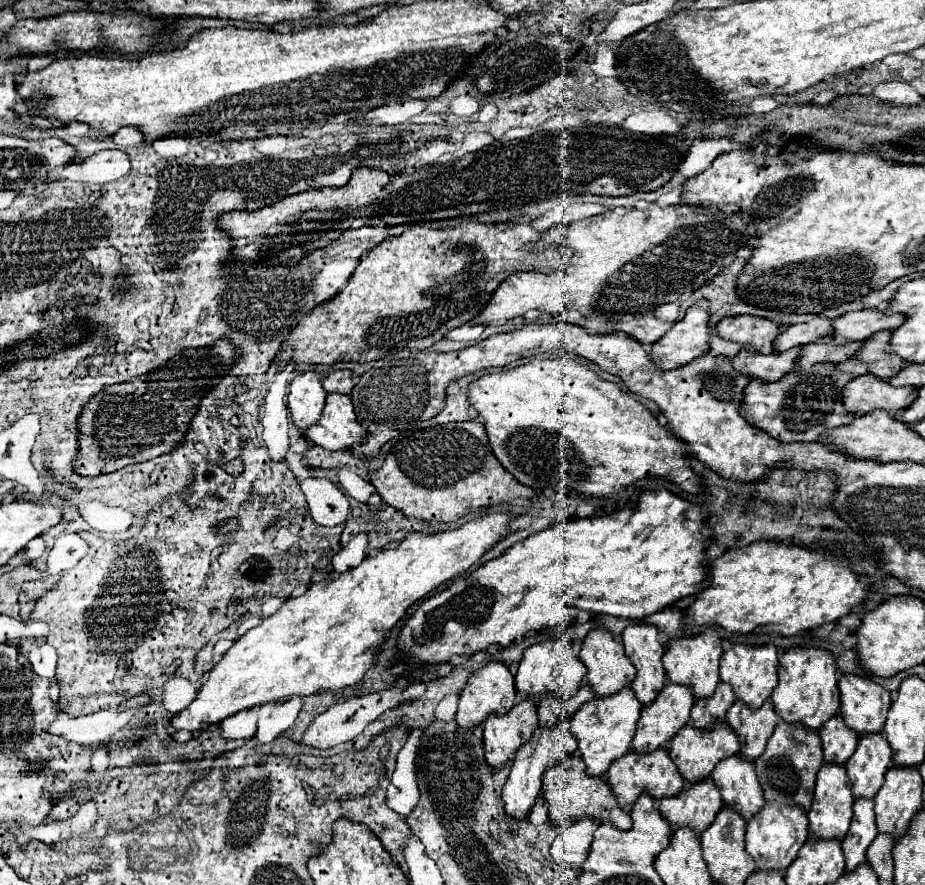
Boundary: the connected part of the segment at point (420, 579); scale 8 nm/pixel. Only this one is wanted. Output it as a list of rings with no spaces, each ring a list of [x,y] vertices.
[[[492,513],[492,515],[484,515],[484,517],[480,517],[480,519],[468,521],[468,523],[464,523],[462,527],[458,527],[458,529],[454,529],[454,531],[442,531],[442,533],[436,533],[436,535],[410,533],[404,541],[400,541],[400,545],[398,545],[396,549],[384,549],[384,551],[380,551],[380,553],[376,553],[376,555],[368,555],[358,567],[354,567],[354,569],[350,569],[350,571],[346,571],[346,573],[328,573],[320,583],[312,583],[304,595],[300,595],[300,597],[296,597],[296,599],[286,599],[286,601],[282,603],[282,607],[280,607],[274,615],[262,619],[260,625],[256,625],[254,629],[250,629],[244,637],[236,639],[234,645],[224,653],[224,657],[212,667],[212,671],[208,673],[208,679],[206,679],[206,681],[202,683],[202,687],[198,689],[196,699],[194,699],[186,709],[182,709],[180,713],[176,713],[176,715],[170,719],[170,725],[174,727],[174,731],[186,729],[186,731],[190,731],[190,733],[196,733],[196,731],[200,731],[204,725],[218,725],[218,723],[222,723],[226,717],[236,715],[236,713],[246,711],[246,709],[252,709],[252,707],[258,707],[258,705],[266,705],[266,703],[272,703],[272,701],[288,699],[288,697],[292,697],[292,695],[306,697],[306,695],[318,693],[320,689],[324,689],[324,691],[326,691],[326,689],[332,689],[332,691],[334,691],[334,689],[342,689],[342,687],[354,685],[354,683],[360,681],[362,675],[372,667],[376,649],[384,643],[386,633],[404,617],[404,613],[408,611],[408,607],[414,605],[414,603],[416,603],[418,599],[422,599],[424,595],[428,595],[430,591],[434,591],[434,589],[436,589],[438,585],[442,585],[444,581],[450,581],[452,577],[456,577],[456,575],[464,573],[464,571],[468,571],[490,547],[494,547],[500,539],[506,537],[508,523],[510,523],[510,521],[512,521],[512,517],[506,515],[506,513]]]

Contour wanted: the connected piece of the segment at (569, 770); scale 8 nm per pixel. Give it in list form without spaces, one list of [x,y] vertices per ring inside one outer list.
[[[568,755],[560,765],[548,769],[542,779],[542,797],[548,805],[548,819],[556,827],[568,827],[578,819],[590,817],[598,823],[612,823],[622,831],[628,831],[632,827],[632,819],[626,809],[618,805],[618,801],[612,797],[610,787],[602,777],[588,777],[584,769],[584,761],[576,755]]]

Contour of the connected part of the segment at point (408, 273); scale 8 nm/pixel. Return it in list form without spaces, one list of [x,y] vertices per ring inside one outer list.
[[[464,221],[454,229],[428,229],[424,225],[408,225],[400,237],[386,239],[374,247],[364,261],[358,263],[346,289],[330,301],[318,305],[308,313],[300,325],[288,335],[280,353],[292,349],[290,363],[298,365],[334,365],[334,363],[370,363],[402,349],[426,349],[440,341],[444,333],[460,327],[476,317],[486,301],[490,301],[494,289],[516,271],[554,273],[558,269],[558,257],[570,257],[570,249],[548,247],[542,253],[526,253],[524,245],[538,241],[540,231],[534,231],[528,223],[484,225],[478,221]]]

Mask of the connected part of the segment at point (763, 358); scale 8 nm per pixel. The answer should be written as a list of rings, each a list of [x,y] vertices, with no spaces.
[[[746,345],[740,349],[740,353],[736,357],[732,357],[732,365],[738,373],[742,373],[750,379],[772,383],[792,371],[798,355],[800,355],[800,349],[760,355],[760,353],[752,353],[752,349],[748,349],[748,345]]]

